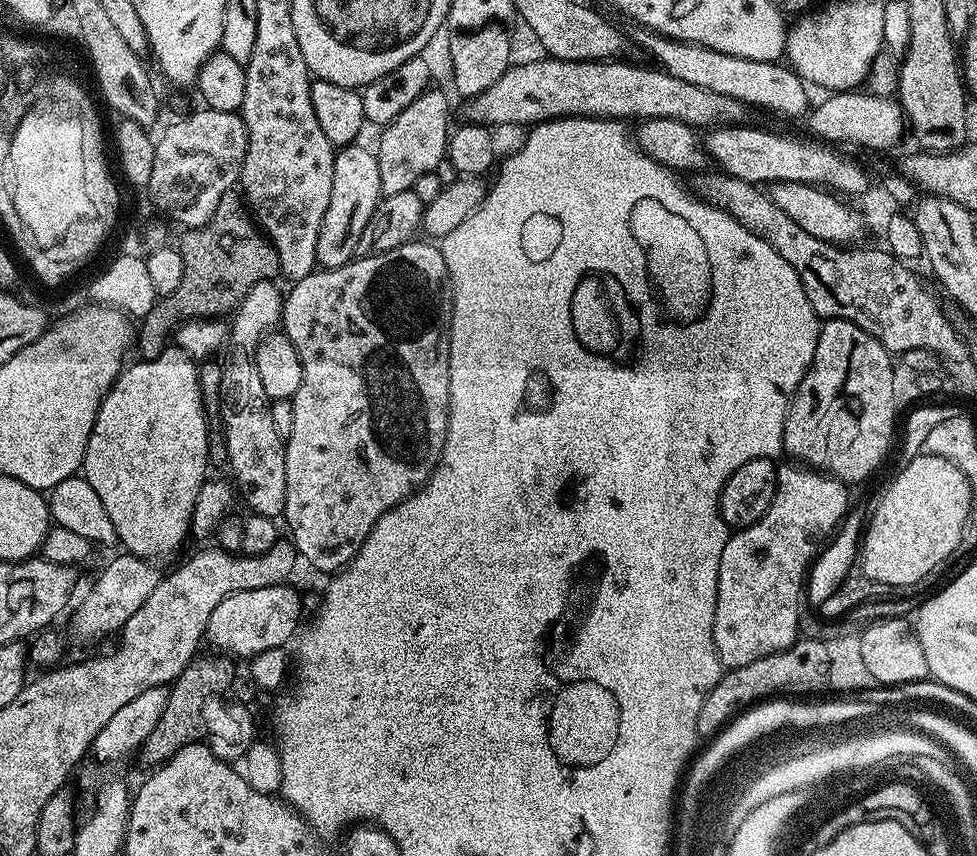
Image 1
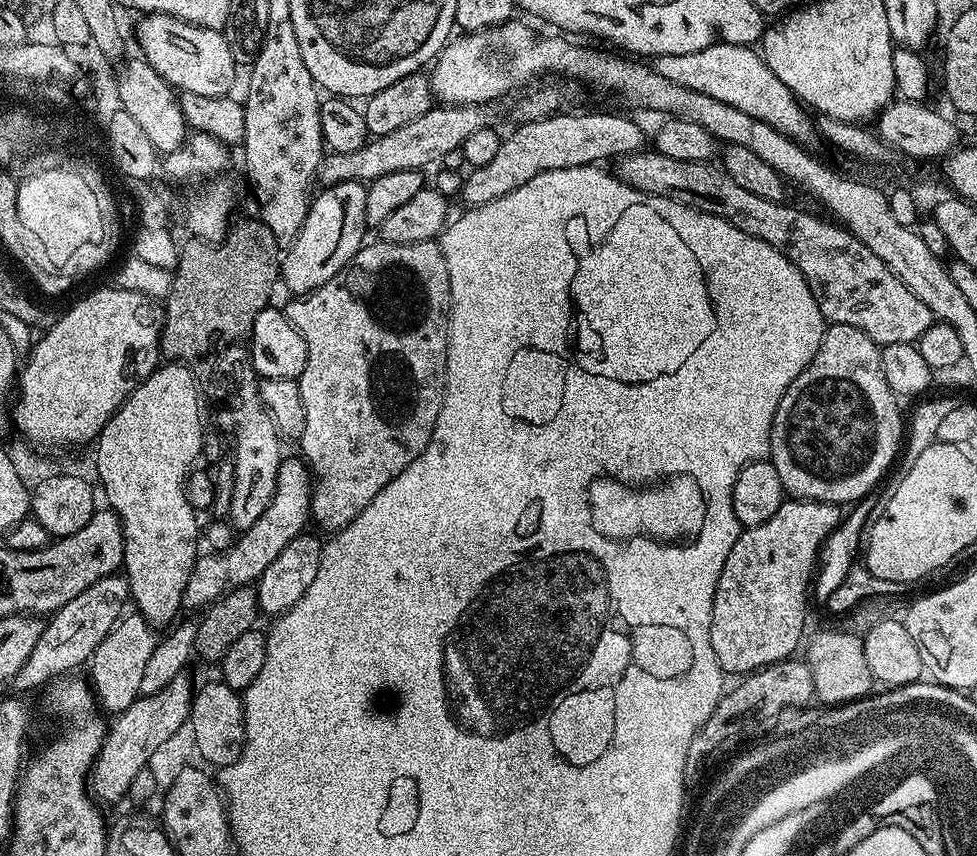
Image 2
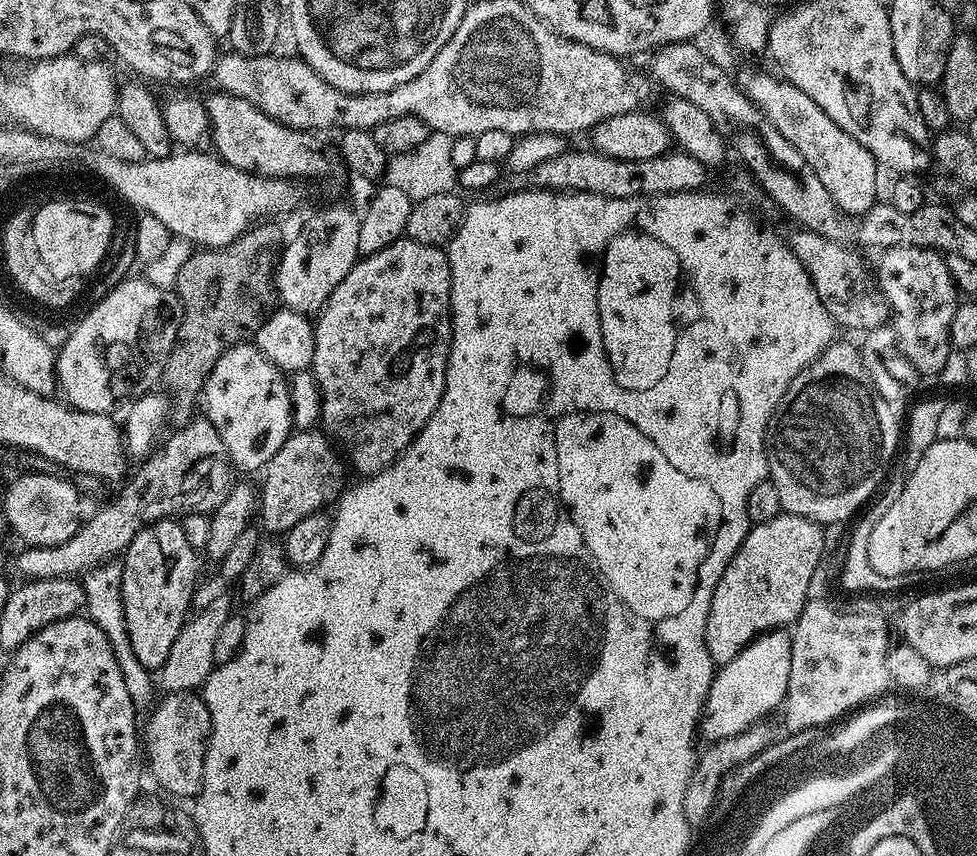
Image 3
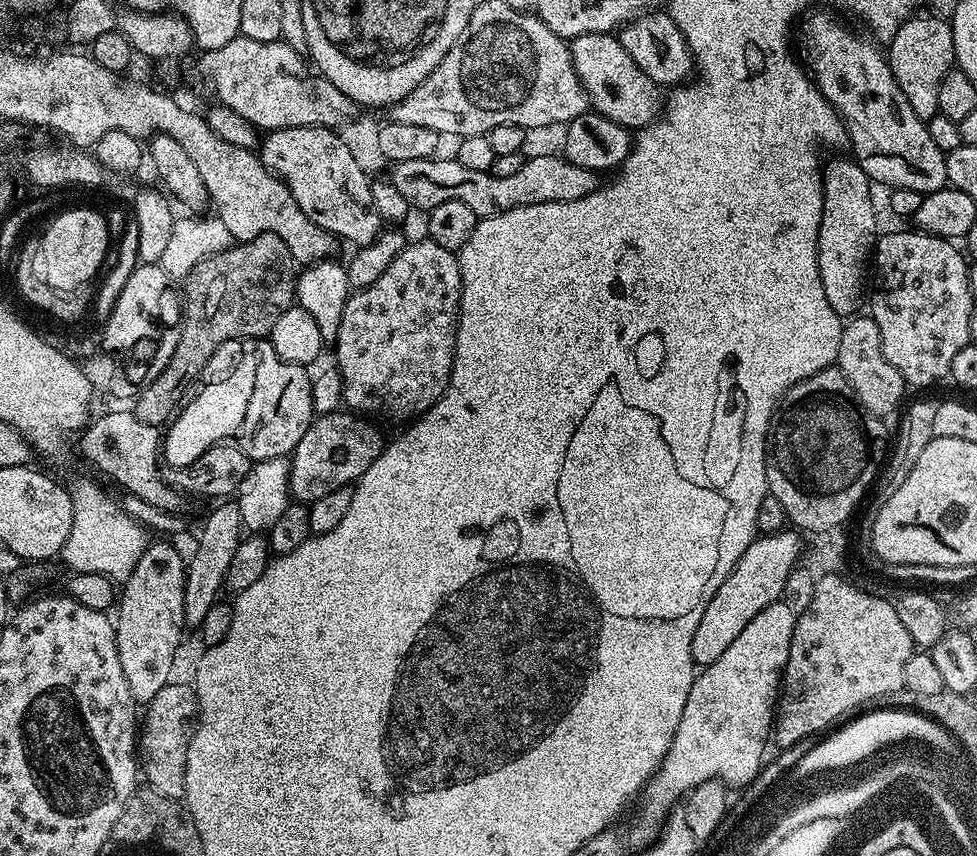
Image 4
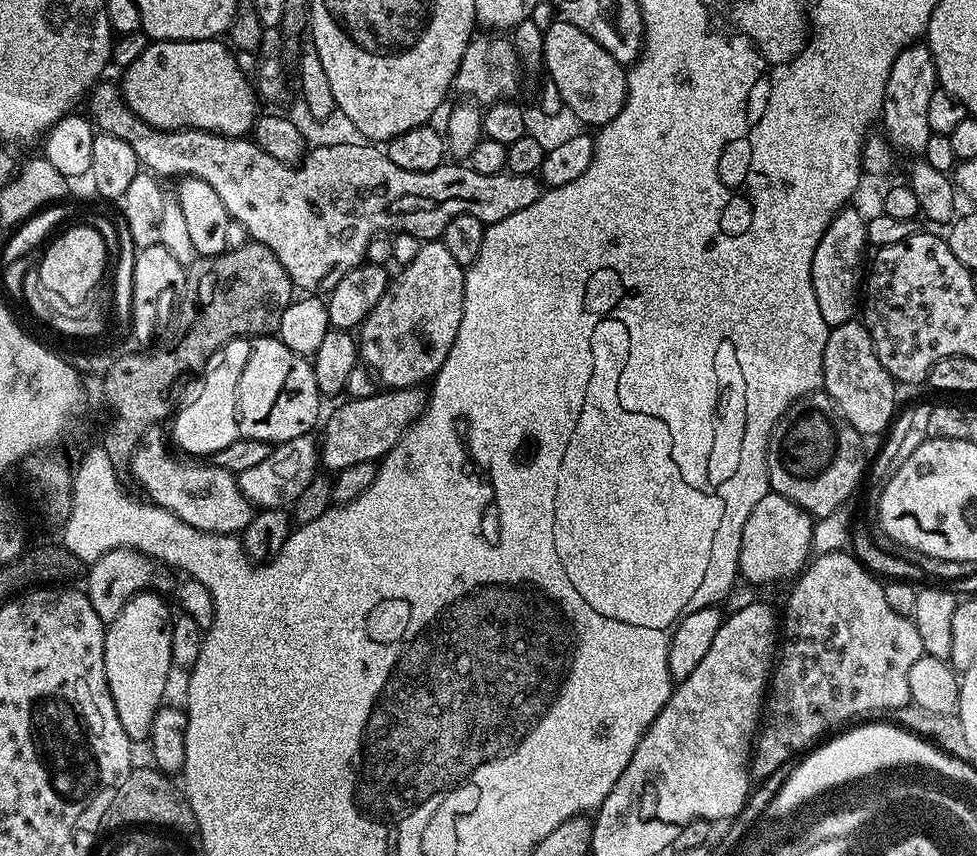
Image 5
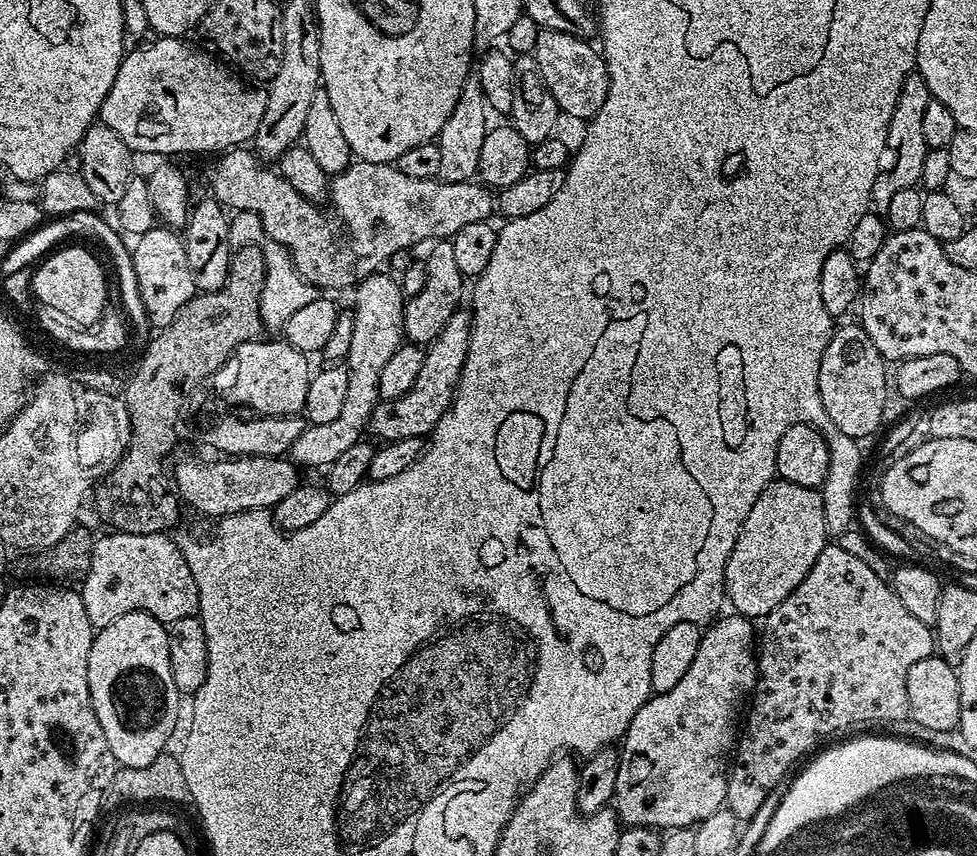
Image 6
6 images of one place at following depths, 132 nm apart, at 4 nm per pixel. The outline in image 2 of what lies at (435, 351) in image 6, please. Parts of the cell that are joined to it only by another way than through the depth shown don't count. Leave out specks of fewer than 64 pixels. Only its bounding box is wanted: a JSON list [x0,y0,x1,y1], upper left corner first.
[183,459,312,609]

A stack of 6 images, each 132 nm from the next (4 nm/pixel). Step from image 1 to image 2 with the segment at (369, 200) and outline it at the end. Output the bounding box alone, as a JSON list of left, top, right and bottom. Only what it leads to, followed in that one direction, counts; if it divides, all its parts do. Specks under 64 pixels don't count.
[282,180,368,294]

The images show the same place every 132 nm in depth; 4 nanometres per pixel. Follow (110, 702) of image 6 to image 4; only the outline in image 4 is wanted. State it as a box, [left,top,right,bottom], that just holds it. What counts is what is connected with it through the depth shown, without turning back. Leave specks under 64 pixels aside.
[114,543,186,705]

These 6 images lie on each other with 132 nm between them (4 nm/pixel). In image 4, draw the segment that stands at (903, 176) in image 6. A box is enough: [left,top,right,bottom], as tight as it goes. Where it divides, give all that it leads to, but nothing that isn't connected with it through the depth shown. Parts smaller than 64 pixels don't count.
[886,14,954,121]

